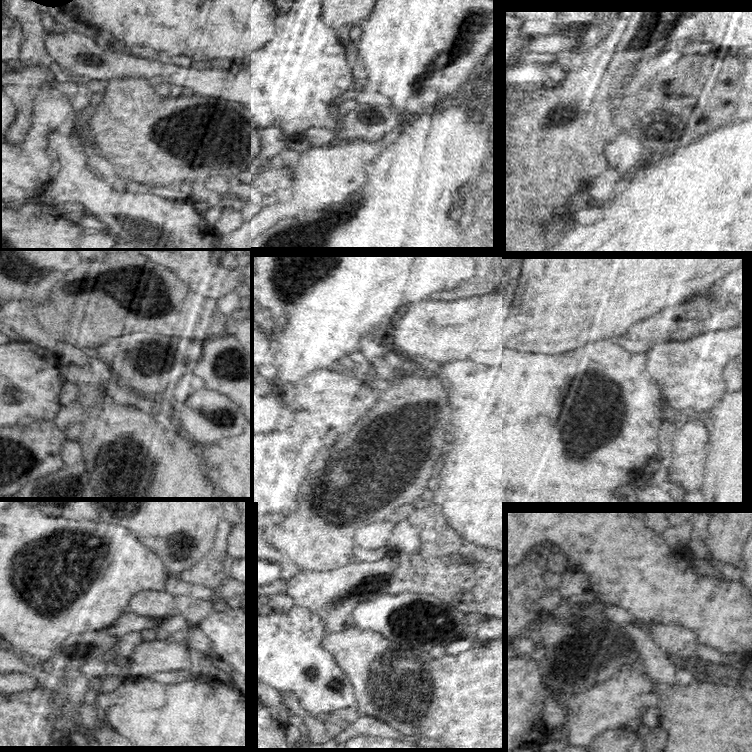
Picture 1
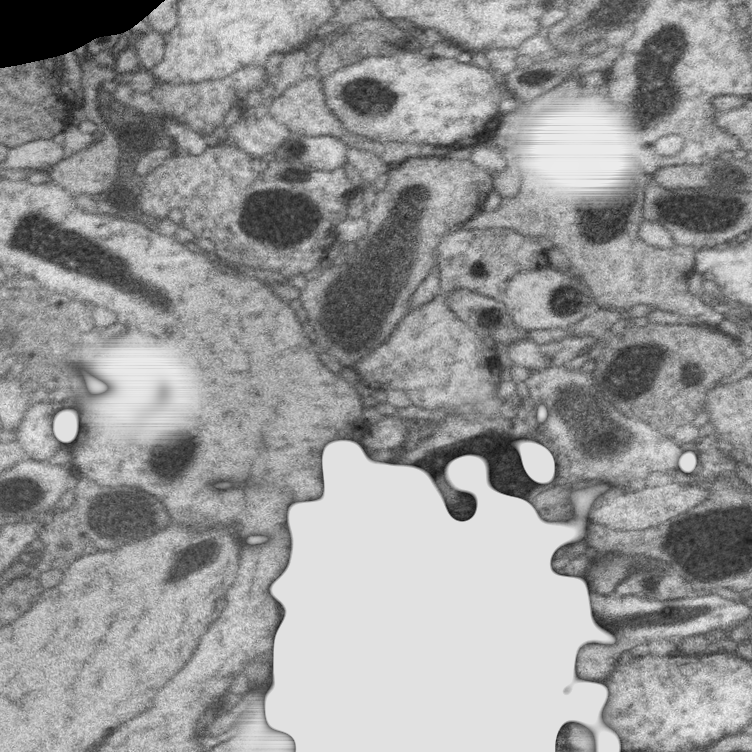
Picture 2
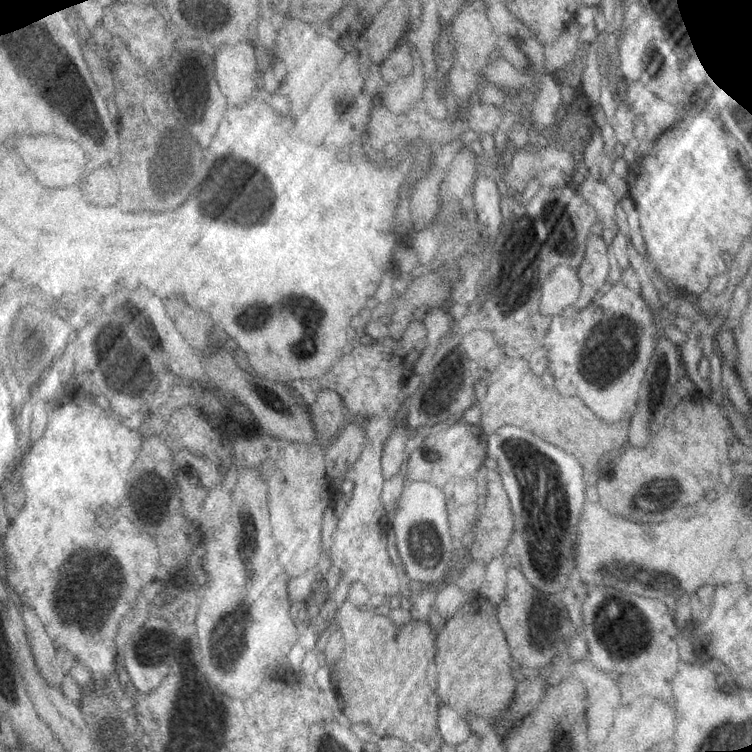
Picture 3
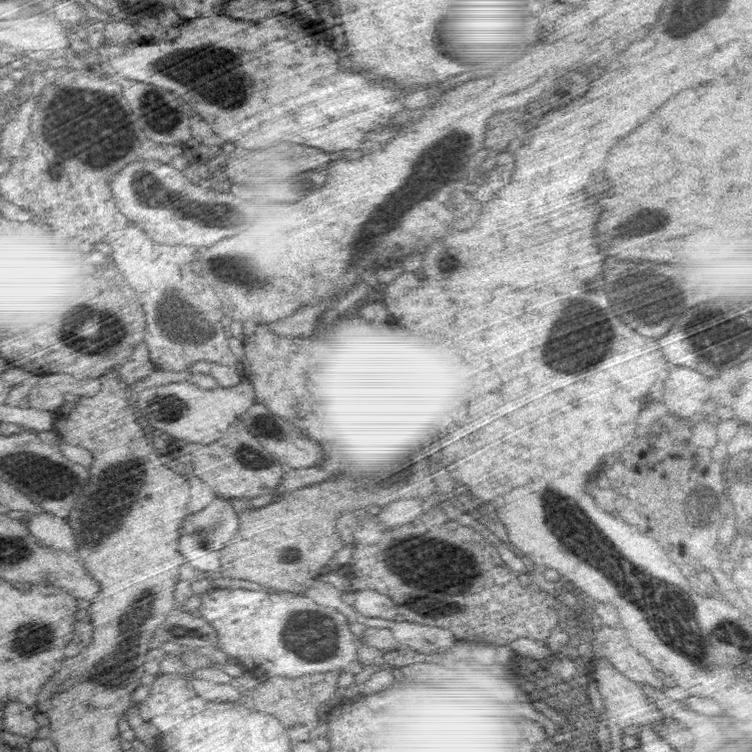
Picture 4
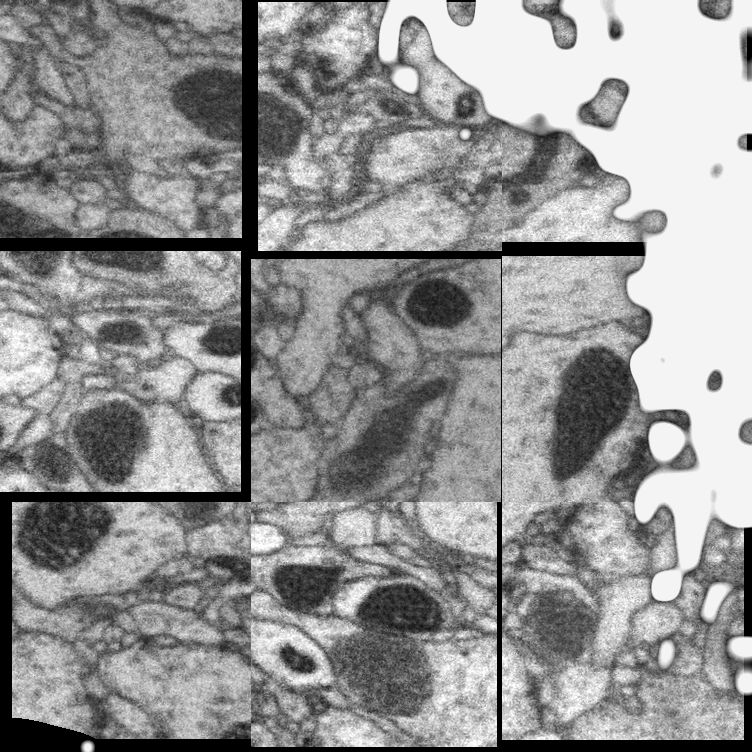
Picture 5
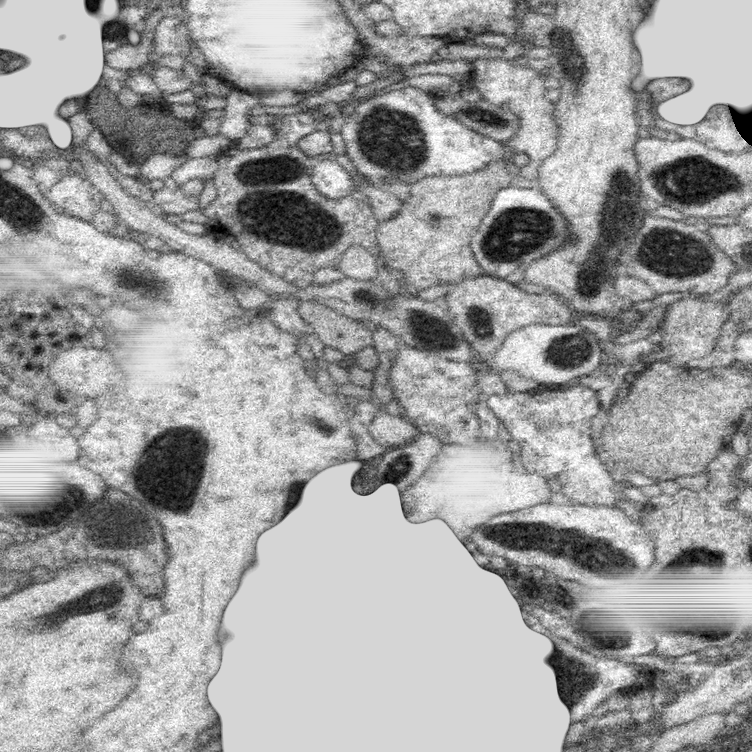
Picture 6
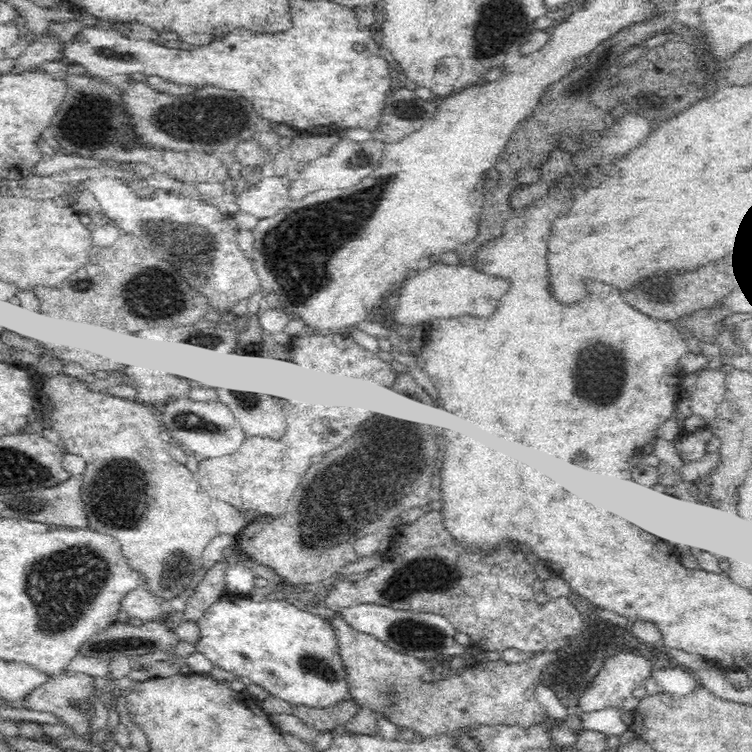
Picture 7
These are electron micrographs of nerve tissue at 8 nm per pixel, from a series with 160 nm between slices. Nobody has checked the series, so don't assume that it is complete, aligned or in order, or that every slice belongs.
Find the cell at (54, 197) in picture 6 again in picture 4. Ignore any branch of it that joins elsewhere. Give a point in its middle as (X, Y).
(615, 643)

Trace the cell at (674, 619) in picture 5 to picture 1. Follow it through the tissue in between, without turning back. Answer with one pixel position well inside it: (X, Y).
(676, 641)

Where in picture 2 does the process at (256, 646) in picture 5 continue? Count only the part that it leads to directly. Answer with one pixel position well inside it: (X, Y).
(407, 97)

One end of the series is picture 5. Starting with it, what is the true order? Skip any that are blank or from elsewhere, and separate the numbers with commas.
5, 1, 7, 2, 4, 6, 3

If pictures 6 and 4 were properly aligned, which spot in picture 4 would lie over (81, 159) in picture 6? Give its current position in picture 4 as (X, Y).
(616, 665)

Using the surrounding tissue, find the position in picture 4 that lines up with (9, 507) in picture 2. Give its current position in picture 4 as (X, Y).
(745, 344)

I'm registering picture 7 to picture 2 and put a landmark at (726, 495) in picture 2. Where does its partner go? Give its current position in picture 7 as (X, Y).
(85, 162)

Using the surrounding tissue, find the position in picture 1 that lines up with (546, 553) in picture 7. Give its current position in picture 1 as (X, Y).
(560, 546)

